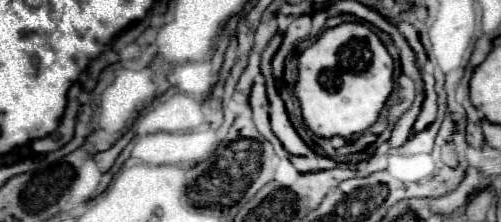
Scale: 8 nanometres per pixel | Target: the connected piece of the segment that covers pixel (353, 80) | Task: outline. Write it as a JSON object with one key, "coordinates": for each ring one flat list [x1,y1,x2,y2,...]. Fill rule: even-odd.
{"coordinates":[[348,22,324,30,320,38,312,46,308,46,298,58,298,82,294,86,294,94,300,100,306,126,320,138,332,136,348,138,352,134,364,132,376,122,386,98,392,92,392,72,394,72,392,56,368,26]]}

